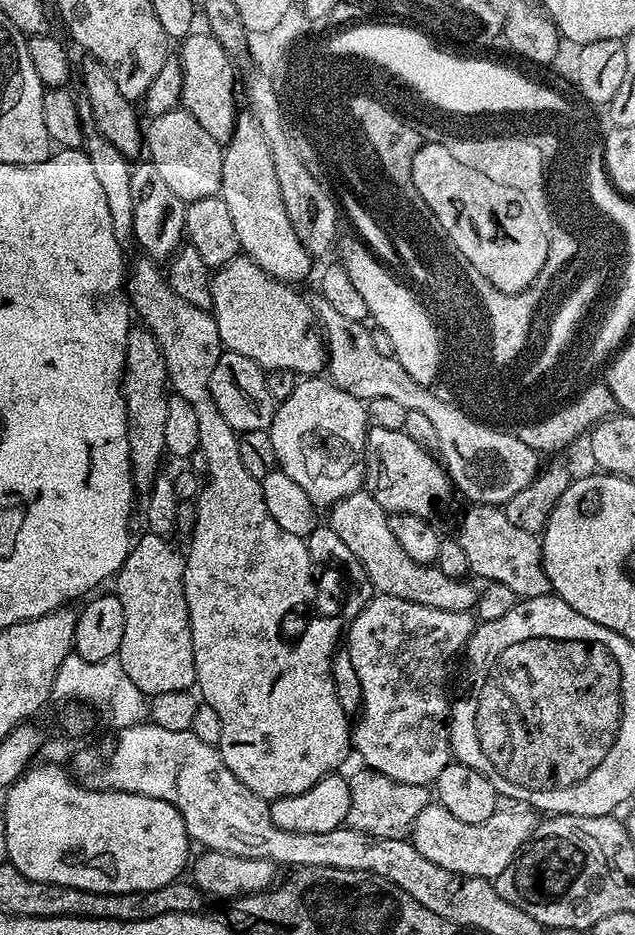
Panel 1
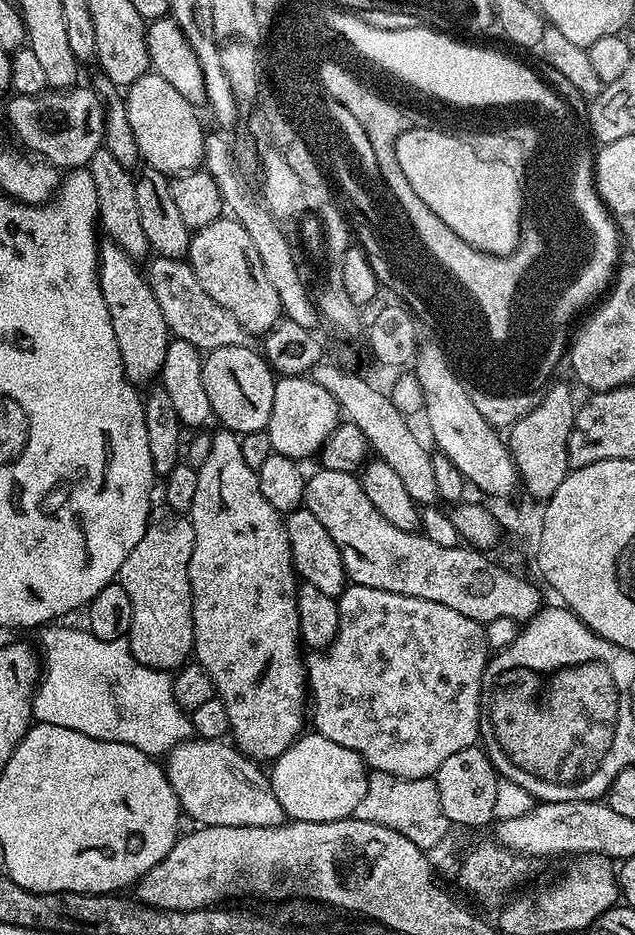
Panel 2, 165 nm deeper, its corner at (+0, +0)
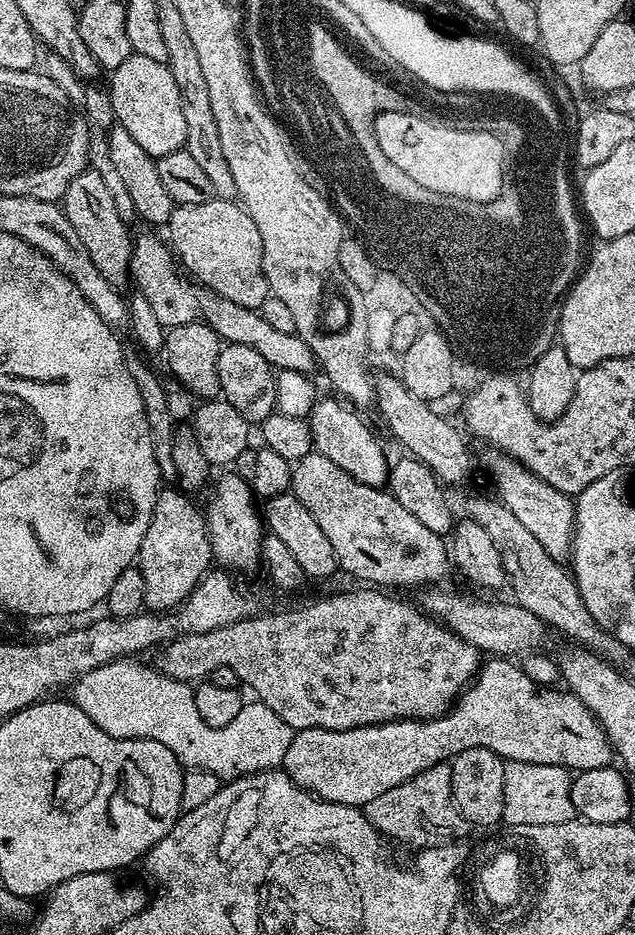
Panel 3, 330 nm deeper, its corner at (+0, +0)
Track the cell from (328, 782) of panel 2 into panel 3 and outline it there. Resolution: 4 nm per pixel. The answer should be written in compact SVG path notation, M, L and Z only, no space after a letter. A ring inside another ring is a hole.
M492 658L481 663L480 671L476 674L476 679L460 693L460 699L448 709L442 716L436 716L433 720L391 720L385 724L371 724L370 726L362 726L361 728L351 728L350 730L326 730L325 728L302 728L293 735L290 742L290 750L286 750L286 758L284 759L282 770L295 782L300 788L304 788L311 792L314 796L321 796L324 800L329 800L335 804L345 804L351 808L363 809L366 802L370 802L374 798L378 798L378 794L386 794L386 790L394 790L394 786L402 786L402 782L406 782L418 774L422 770L426 770L435 764L442 764L451 761L452 757L462 754L462 750L470 750L471 748L485 748L486 750L494 750L505 761L518 760L526 763L542 763L557 764L567 770L575 770L576 772L585 772L586 770L594 770L595 768L606 768L613 763L614 749L611 740L608 739L607 732L596 719L596 715L592 713L584 703L576 697L572 692L561 690L555 692L555 687L541 687L531 681L523 672L519 663L513 662L508 658Z

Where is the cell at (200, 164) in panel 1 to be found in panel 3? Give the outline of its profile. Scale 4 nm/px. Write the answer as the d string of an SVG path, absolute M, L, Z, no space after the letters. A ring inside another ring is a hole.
M133 54L122 66L111 69L110 76L112 85L108 84L106 89L112 99L115 123L121 124L146 154L165 156L184 148L186 118L182 114L182 98L178 98L178 82L174 82L174 74L170 74L167 63Z

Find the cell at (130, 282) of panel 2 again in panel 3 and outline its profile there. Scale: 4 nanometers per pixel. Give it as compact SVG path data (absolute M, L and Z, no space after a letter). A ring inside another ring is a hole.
M91 167L77 174L74 182L66 186L62 207L70 226L74 226L74 231L78 233L82 246L86 246L86 254L90 254L94 266L98 266L98 274L102 274L102 278L106 278L106 282L112 285L127 285L130 280L134 236L133 233L128 233L129 225L118 218L114 195L102 182L101 174L96 173Z

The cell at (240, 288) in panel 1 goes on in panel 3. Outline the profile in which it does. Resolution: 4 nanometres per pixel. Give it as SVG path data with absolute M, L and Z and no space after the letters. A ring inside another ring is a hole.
M213 198L201 204L182 204L173 207L172 217L168 219L166 231L168 231L167 243L175 259L182 265L183 271L204 287L217 292L222 298L243 308L259 309L261 302L270 294L264 273L262 234L258 234L258 226L254 226L254 218L250 218L243 204L235 199Z

